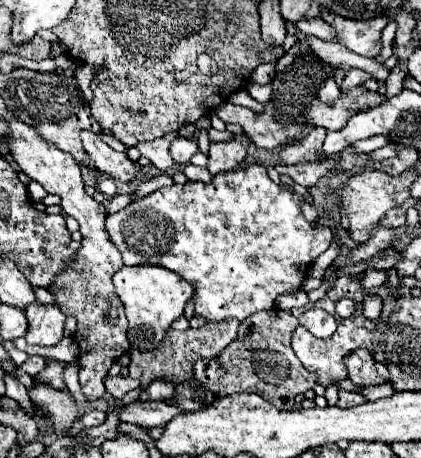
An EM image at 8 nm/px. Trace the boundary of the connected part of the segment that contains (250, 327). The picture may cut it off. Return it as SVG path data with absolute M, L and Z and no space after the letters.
M270 309L250 315L240 323L234 343L230 343L222 355L194 363L194 379L206 385L216 397L246 391L258 393L262 399L274 403L276 407L290 409L294 405L294 397L306 393L316 383L314 375L302 367L290 347L290 337L296 327L298 319L292 317L290 311Z

